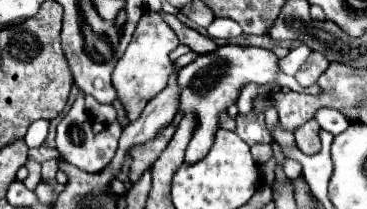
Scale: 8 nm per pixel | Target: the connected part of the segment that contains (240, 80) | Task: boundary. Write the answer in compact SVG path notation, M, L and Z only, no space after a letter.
M225 44L225 46L219 46L211 54L197 54L197 58L191 64L177 70L177 86L181 88L179 112L183 116L193 114L197 120L195 132L193 132L191 142L185 152L187 162L199 162L203 156L207 156L207 152L211 150L211 146L215 142L215 134L219 130L221 112L225 112L237 100L241 90L251 82L259 84L259 86L277 82L279 86L291 86L297 92L309 92L309 90L303 90L295 78L291 78L279 70L279 58L271 50L259 48L259 46Z

